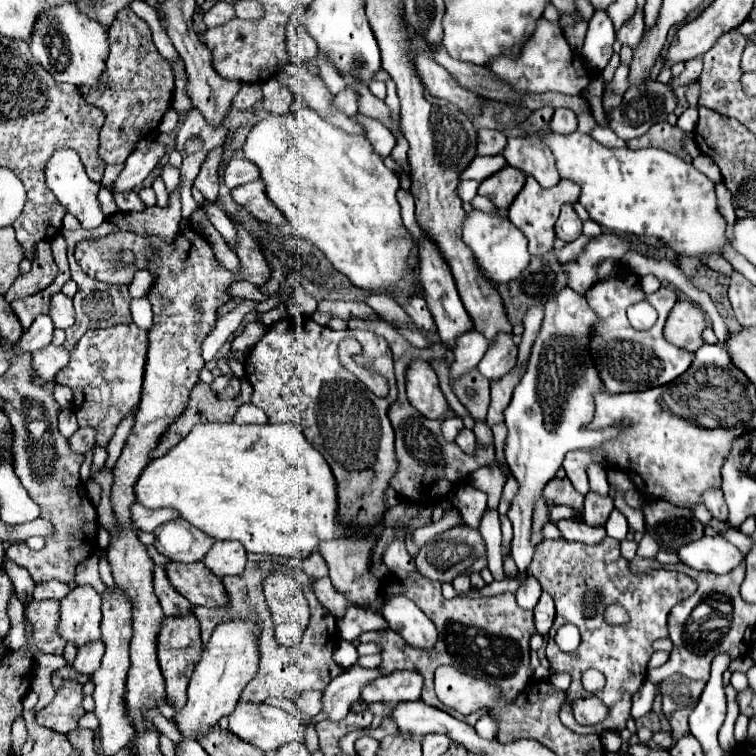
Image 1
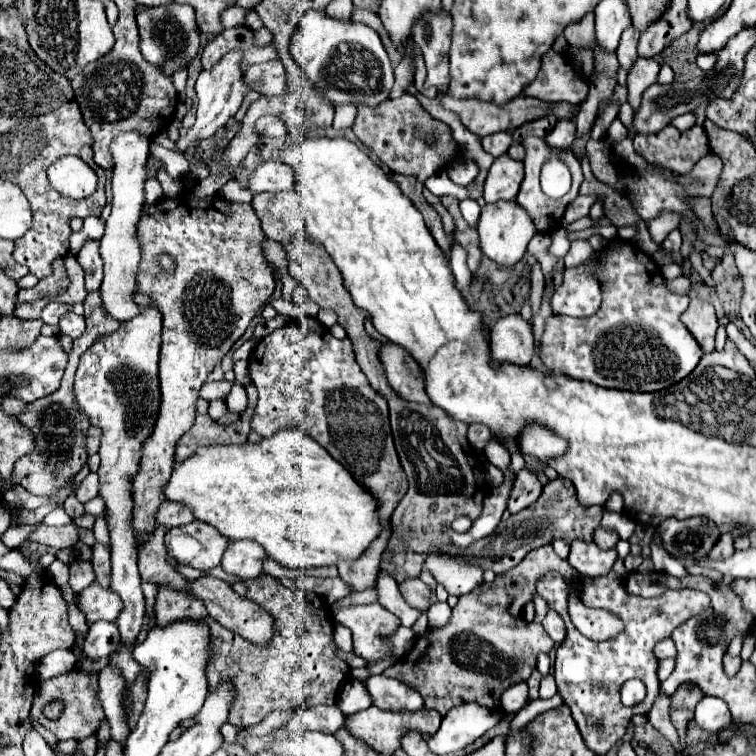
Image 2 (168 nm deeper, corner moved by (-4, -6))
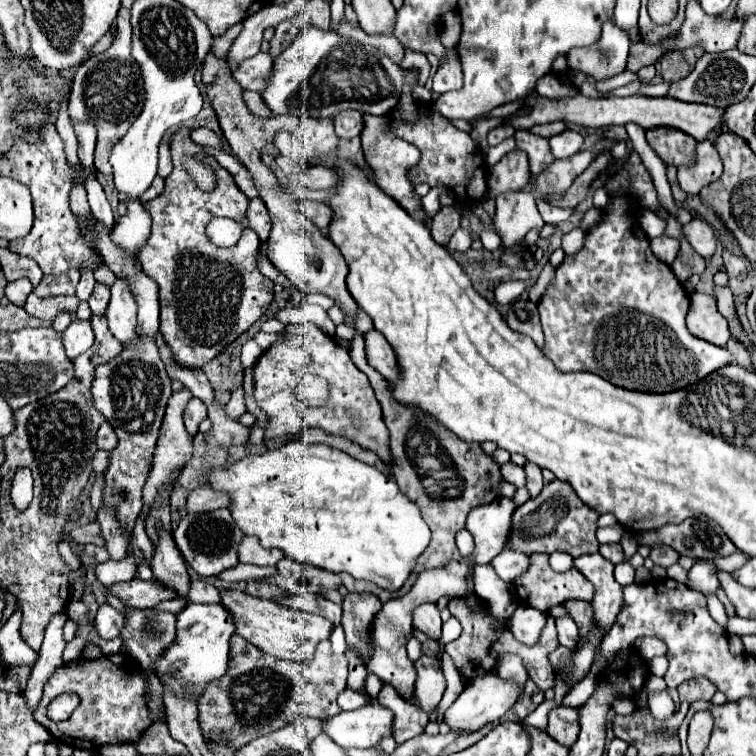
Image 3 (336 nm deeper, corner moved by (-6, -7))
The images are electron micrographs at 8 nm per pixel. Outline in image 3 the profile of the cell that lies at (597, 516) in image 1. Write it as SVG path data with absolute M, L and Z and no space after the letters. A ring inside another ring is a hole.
M612 543L612 545L600 545L600 555L606 557L610 563L618 565L624 561L624 551L618 543Z

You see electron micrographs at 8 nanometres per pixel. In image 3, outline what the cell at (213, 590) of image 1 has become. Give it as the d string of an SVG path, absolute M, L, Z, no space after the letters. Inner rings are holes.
M222 589L222 605L234 615L236 633L240 637L244 637L246 641L262 649L264 653L274 655L278 659L288 659L288 661L298 661L298 663L310 661L316 651L316 645L328 639L334 629L334 623L322 615L282 607L282 605L276 605L274 601L258 599L248 593L232 591L232 589Z

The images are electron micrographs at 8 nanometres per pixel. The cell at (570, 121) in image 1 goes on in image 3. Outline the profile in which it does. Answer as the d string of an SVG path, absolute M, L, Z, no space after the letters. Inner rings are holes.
M566 129L564 133L560 133L556 137L550 137L550 149L556 159L572 157L574 153L578 153L582 149L582 143L584 143L582 135L576 131L570 131L570 129Z

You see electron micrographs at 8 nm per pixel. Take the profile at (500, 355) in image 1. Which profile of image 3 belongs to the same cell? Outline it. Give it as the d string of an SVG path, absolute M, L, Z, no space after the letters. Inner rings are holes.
M514 301L508 315L506 315L506 323L510 325L510 329L524 333L528 337L532 337L532 341L542 347L544 345L544 333L540 327L540 317L538 317L538 307L532 301Z

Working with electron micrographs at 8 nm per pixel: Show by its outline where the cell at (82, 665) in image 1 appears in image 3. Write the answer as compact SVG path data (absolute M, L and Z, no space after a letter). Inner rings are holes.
M104 603L104 605L100 605L100 609L96 613L94 625L102 639L114 639L120 635L120 629L124 627L124 615L118 609L114 609L112 605Z

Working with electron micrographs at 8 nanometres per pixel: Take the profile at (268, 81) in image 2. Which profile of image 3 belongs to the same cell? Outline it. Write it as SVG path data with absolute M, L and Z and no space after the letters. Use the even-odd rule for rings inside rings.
M256 53L252 59L238 63L238 67L232 69L232 77L242 85L242 89L262 93L270 69L272 69L272 57L268 53Z

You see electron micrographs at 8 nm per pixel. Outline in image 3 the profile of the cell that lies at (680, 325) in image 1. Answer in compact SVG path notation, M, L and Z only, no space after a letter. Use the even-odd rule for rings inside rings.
M694 293L690 297L690 311L686 317L686 325L694 337L720 347L724 347L730 339L728 323L720 315L716 307L716 299L712 295Z

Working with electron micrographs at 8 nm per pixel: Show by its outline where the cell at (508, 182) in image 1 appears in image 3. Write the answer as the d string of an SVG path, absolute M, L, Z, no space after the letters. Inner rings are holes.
M516 149L504 155L496 165L488 167L488 191L490 195L500 195L506 191L518 191L528 185L528 157L524 151Z

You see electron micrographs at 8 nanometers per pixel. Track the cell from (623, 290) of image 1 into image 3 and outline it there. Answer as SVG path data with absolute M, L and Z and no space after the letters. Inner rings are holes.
M624 189L612 191L608 205L602 209L602 221L586 233L584 247L576 255L566 255L556 267L556 277L538 301L546 335L542 353L562 373L590 371L624 389L668 393L702 381L718 369L734 363L734 355L726 347L716 347L690 335L684 323L690 297L670 265L662 263L652 253L650 241L646 239L648 235L640 227L638 211L638 203Z

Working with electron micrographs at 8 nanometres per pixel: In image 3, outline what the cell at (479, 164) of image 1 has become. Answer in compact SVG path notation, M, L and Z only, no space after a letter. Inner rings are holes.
M442 185L432 187L432 189L430 189L430 193L428 193L426 197L422 197L422 199L420 199L420 205L424 207L424 213L428 215L428 221L432 221L432 217L440 211L440 203L438 203L438 195L440 195L440 191L444 191L444 187L442 187Z

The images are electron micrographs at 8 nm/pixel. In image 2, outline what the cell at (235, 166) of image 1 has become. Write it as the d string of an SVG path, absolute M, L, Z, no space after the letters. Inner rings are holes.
M268 160L262 162L258 168L252 170L248 176L246 188L250 192L278 192L278 190L294 190L296 176L290 166L284 166L282 162Z

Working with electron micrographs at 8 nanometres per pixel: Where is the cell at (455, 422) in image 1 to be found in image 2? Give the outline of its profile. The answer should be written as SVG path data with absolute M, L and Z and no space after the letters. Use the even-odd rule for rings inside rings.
M474 424L474 426L468 428L468 440L470 440L470 444L472 444L476 450L482 450L484 444L486 444L486 440L492 440L492 434L490 434L490 430L488 430L486 426Z

